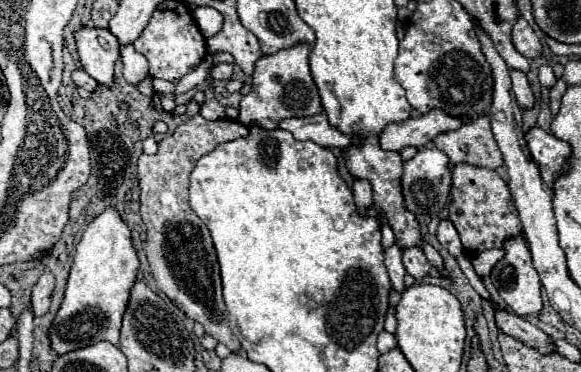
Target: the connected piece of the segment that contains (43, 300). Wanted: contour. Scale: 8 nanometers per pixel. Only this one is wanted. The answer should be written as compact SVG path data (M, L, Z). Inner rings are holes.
M44 271L32 289L32 313L36 317L42 317L48 311L52 291L54 291L54 275L50 271Z

